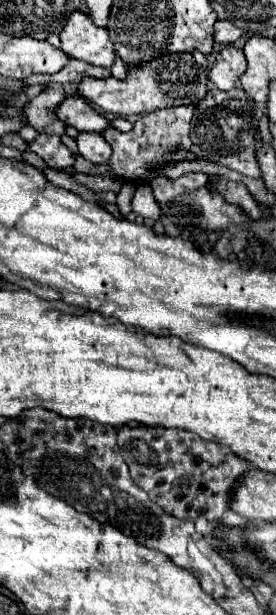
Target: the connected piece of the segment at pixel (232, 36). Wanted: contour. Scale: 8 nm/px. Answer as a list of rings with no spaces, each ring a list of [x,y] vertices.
[[[218,20],[218,22],[214,24],[212,36],[214,36],[214,42],[216,42],[216,44],[232,44],[232,42],[236,42],[240,36],[244,36],[244,30],[236,28],[234,24],[220,22],[220,20]]]

